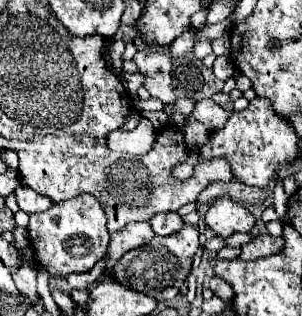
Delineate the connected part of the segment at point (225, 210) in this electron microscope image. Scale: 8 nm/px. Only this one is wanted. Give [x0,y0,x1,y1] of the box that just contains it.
[204,199,256,239]

